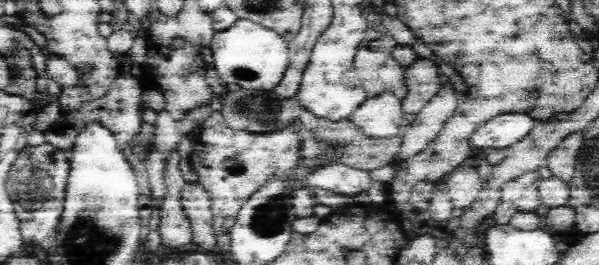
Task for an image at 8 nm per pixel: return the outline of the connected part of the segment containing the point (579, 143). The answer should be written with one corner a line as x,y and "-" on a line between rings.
575,132
571,136
567,136
545,160
547,160
547,168
553,172
553,178
561,178
563,182
569,184
569,180
575,174
575,166
577,166
577,158
579,152
583,148
583,132

